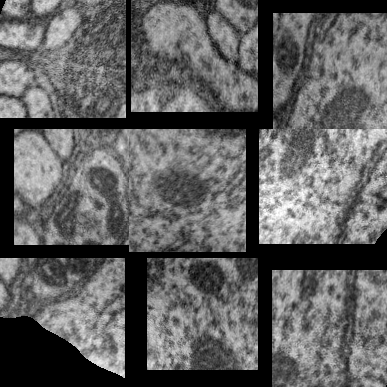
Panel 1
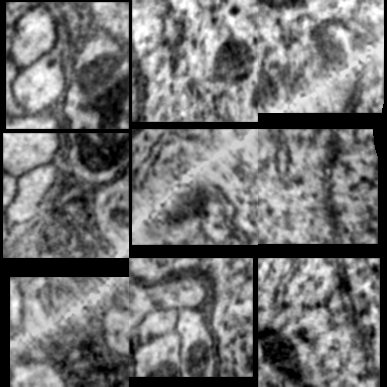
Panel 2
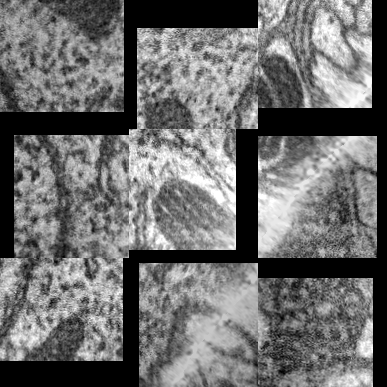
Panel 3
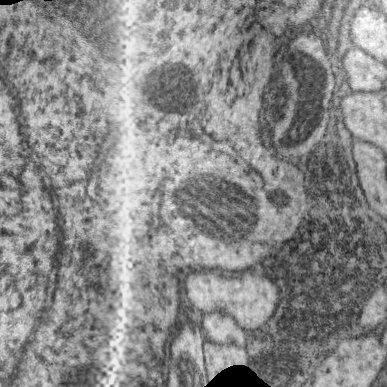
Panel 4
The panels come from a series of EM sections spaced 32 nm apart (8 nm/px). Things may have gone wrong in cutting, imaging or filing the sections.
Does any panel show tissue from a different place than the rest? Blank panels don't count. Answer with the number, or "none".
none

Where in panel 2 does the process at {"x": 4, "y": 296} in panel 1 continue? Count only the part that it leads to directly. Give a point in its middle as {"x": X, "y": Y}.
{"x": 33, "y": 37}

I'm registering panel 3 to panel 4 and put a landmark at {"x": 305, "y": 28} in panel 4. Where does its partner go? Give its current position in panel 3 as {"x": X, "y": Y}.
{"x": 279, "y": 34}

